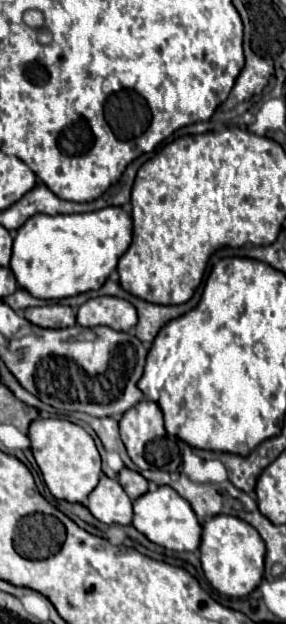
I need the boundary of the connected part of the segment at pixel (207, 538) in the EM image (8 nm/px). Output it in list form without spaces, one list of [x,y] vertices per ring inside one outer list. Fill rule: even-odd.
[[[215,515],[203,523],[199,553],[201,553],[201,565],[205,577],[223,595],[245,597],[263,579],[265,543],[247,521],[235,515]]]

